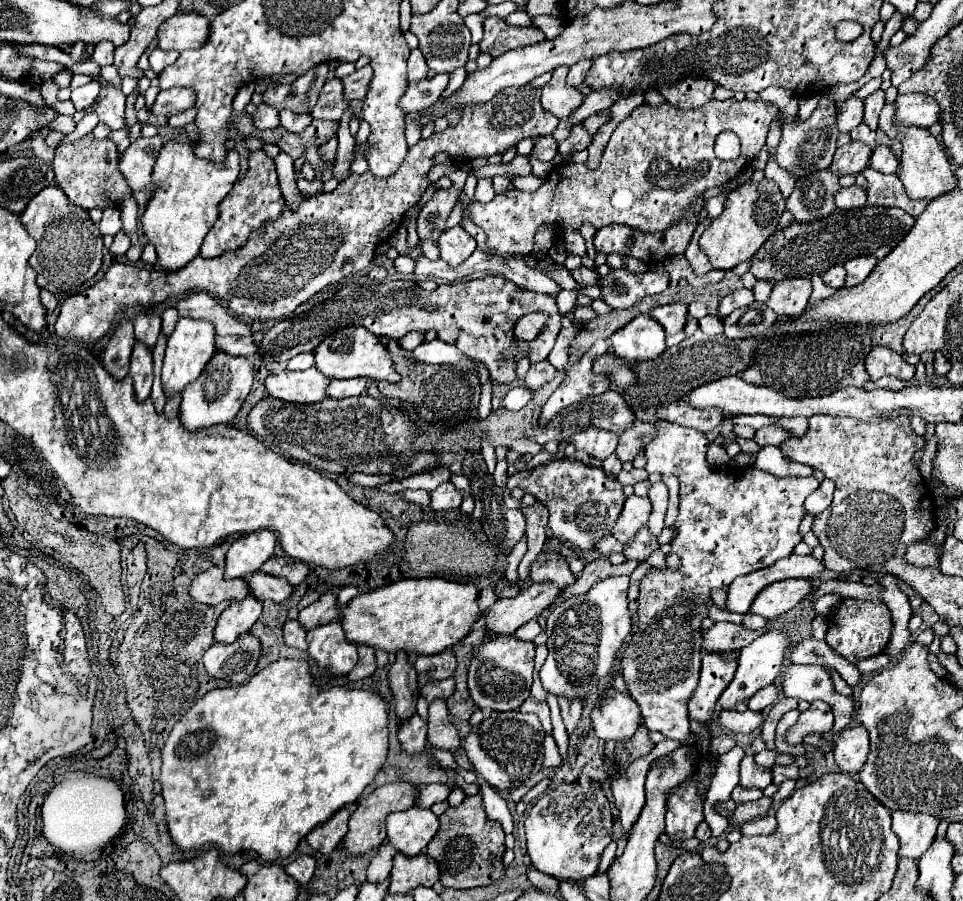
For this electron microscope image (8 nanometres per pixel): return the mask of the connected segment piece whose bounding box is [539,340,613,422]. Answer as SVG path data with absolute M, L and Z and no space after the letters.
M597 340L565 374L565 380L559 384L559 388L549 396L547 404L543 406L541 412L541 422L551 420L557 412L563 408L571 406L573 402L579 402L587 396L599 394L609 388L609 378L607 374L599 374L593 370L593 362L603 356L611 354L613 348L607 340Z

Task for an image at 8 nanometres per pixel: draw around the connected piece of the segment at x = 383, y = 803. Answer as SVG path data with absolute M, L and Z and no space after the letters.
M393 782L393 784L387 784L387 786L381 786L377 788L375 792L371 792L367 798L363 798L357 806L357 810L351 814L351 820L349 820L349 832L343 840L343 846L349 854L365 854L367 850L371 848L379 848L385 838L387 838L387 826L385 826L385 818L389 816L389 812L395 812L395 810L409 810L411 806L415 806L415 800L417 800L417 794L419 794L419 788L411 782Z

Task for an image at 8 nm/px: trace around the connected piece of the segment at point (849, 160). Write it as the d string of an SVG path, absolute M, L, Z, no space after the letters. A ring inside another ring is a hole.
M849 142L849 144L841 146L841 148L837 148L831 170L839 172L839 176L859 174L869 164L871 152L873 152L873 148L869 144Z

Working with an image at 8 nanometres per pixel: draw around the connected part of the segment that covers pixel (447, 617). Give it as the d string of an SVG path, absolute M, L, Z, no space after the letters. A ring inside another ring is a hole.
M405 578L353 598L349 606L343 610L341 624L347 634L347 640L355 644L367 644L373 648L381 648L385 652L405 650L415 654L439 654L461 642L471 632L473 624L481 616L477 598L479 590L473 584L459 584L445 578Z

